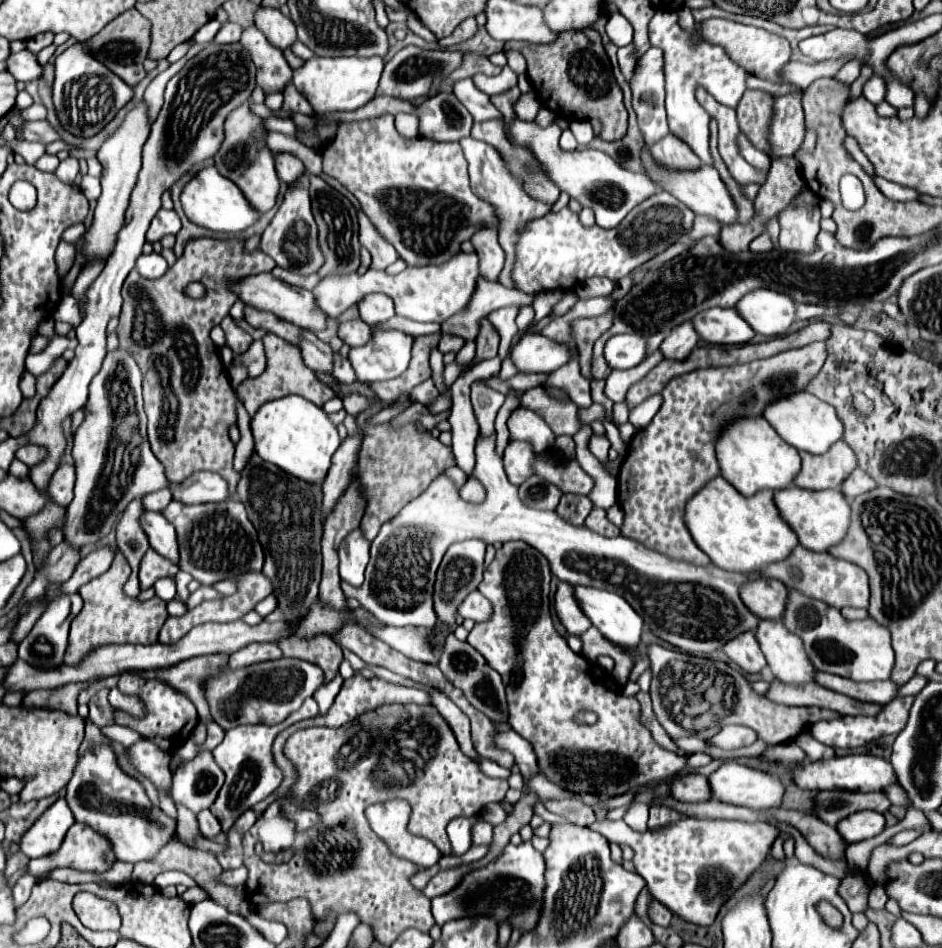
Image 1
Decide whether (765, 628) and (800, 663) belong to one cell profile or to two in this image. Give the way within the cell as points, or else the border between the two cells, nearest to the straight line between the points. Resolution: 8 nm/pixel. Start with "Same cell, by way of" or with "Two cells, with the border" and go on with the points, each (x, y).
Same cell, by way of (774, 632)

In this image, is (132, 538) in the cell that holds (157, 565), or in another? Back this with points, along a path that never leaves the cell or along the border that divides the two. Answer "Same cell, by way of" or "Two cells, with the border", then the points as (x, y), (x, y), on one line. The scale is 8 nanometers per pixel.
Two cells, with the border (141, 591), (139, 581), (139, 567), (142, 558), (144, 557), (144, 554), (146, 554), (148, 548), (151, 547)

